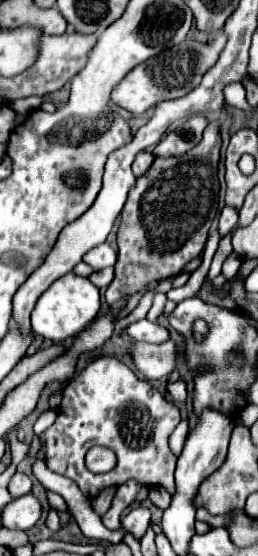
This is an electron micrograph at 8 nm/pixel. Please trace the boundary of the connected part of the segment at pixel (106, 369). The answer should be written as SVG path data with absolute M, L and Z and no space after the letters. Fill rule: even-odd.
M100 357L92 361L62 393L62 403L58 407L58 417L52 427L48 427L42 433L42 439L46 443L46 465L50 471L70 477L80 491L86 497L96 497L104 487L110 485L120 485L122 481L128 479L138 479L146 481L148 485L164 485L174 491L174 467L176 467L176 457L168 449L168 437L180 423L180 411L174 403L166 401L164 395L154 389L148 381L138 379L134 371L130 371L122 361L114 357ZM94 445L108 445L116 457L118 463L112 471L94 475L86 469L84 465L84 455L90 447Z

